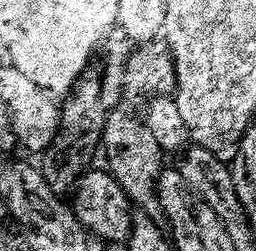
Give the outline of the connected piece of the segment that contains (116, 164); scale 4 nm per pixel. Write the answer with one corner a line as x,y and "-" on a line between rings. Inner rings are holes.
116,108
105,121
102,154
108,157
106,169
115,178
116,183
124,189
133,203
141,206
148,216
160,214
160,201
156,198
156,179
160,176
162,151
158,140
154,140
151,128
143,121
131,118
123,108

